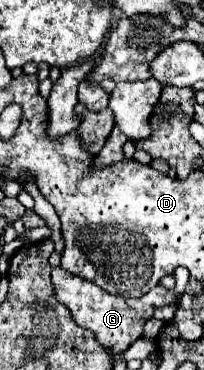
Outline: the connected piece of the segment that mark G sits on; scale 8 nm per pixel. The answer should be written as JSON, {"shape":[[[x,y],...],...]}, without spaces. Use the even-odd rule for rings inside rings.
{"shape":[[[53,267],[53,285],[55,285],[57,301],[63,303],[73,313],[77,325],[91,329],[99,339],[99,343],[103,347],[109,347],[113,353],[123,353],[133,341],[137,341],[143,335],[145,323],[153,317],[153,311],[157,307],[179,301],[179,295],[173,289],[165,289],[163,285],[153,287],[153,291],[145,293],[141,299],[123,299],[123,297],[107,295],[95,283],[85,281],[61,267]]]}

